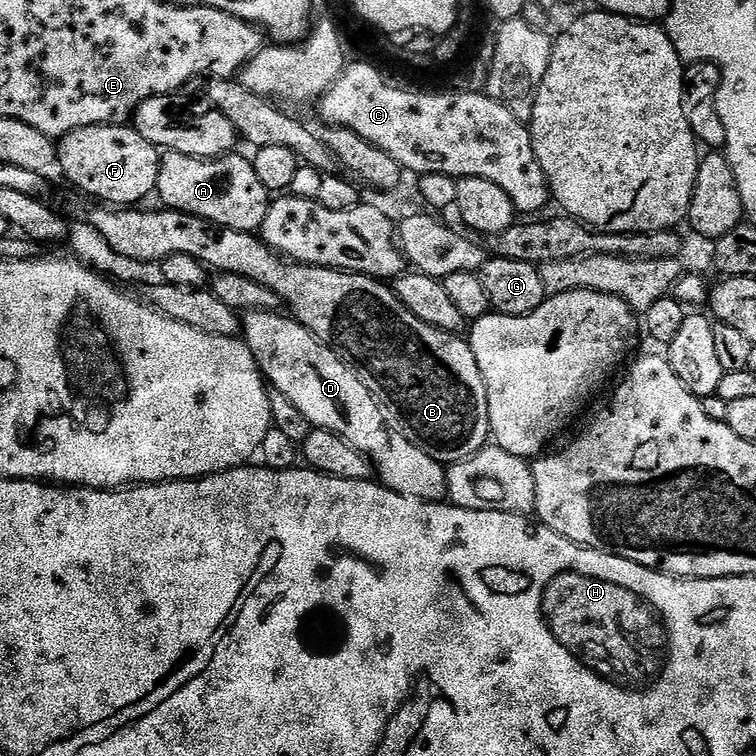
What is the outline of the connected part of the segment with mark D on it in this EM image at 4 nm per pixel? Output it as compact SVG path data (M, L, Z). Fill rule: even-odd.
M249 312L242 320L242 339L254 354L257 366L271 387L282 390L302 414L306 414L313 428L325 428L342 437L347 444L354 446L363 456L372 461L375 475L379 483L392 492L410 498L418 498L429 502L440 502L448 495L448 474L445 465L440 464L430 454L418 447L416 441L409 438L403 431L395 432L388 425L381 403L372 395L368 387L358 378L358 374L344 363L332 349L321 344L311 332L305 330L291 315L275 312Z

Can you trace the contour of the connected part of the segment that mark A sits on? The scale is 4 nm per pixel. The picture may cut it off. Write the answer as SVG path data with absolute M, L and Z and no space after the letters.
M164 152L156 192L165 209L185 212L219 224L221 228L255 233L268 214L270 194L246 155L229 154L216 160L199 160L186 154Z

